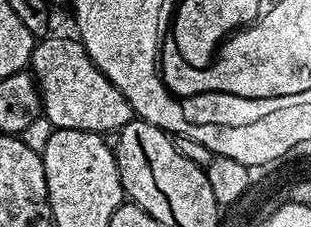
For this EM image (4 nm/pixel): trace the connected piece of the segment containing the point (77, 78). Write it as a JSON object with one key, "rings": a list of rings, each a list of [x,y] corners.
{"rings":[[[50,34],[38,39],[33,45],[31,75],[41,90],[44,119],[50,120],[54,129],[74,128],[84,132],[105,133],[109,130],[124,128],[130,120],[134,119],[133,107],[127,102],[123,93],[101,73],[99,66],[95,66],[95,62],[87,54],[87,50],[82,46],[80,39],[70,36]]]}

